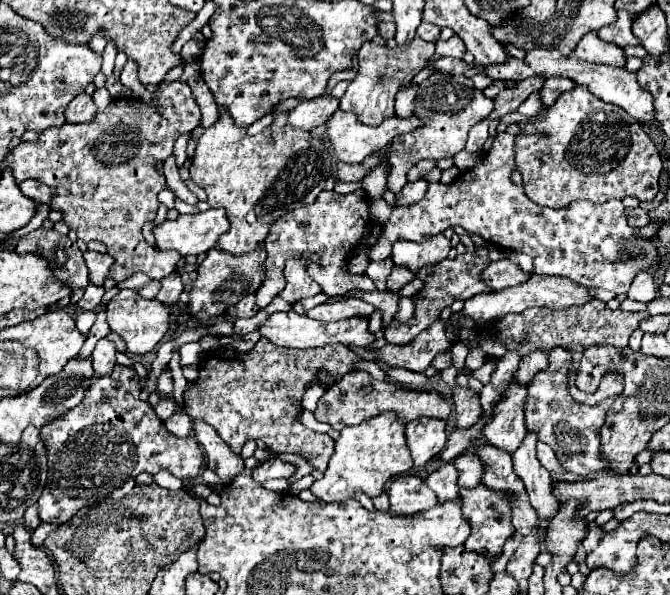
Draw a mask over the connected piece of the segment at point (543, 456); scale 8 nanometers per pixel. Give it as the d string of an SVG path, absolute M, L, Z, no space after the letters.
M538 443L536 445L536 457L538 457L538 461L550 471L550 473L566 473L564 469L562 469L562 465L558 463L558 459L554 457L554 451L548 447L548 445L544 445L544 443Z

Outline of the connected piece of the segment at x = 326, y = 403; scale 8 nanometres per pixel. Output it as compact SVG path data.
M352 371L348 373L348 377L342 377L340 381L336 381L336 385L330 385L326 389L322 399L318 401L314 417L318 421L332 425L336 431L342 431L348 425L358 425L364 419L370 419L388 409L402 413L406 421L414 421L422 415L436 417L436 419L448 419L448 415L452 413L450 403L438 391L418 391L418 389L412 391L412 389L404 389L390 381L378 381L366 371Z

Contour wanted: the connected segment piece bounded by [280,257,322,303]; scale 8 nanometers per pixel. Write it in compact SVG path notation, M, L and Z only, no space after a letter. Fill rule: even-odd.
M298 257L286 261L284 275L286 275L288 283L286 283L284 291L280 293L280 297L288 303L296 303L304 297L312 297L312 295L318 295L322 291L320 285L308 275L304 261L298 259Z

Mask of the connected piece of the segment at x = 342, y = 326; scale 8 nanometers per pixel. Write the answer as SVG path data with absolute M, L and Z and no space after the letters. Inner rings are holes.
M296 311L288 313L272 313L260 327L260 337L272 341L276 347L294 347L294 349L312 349L326 343L344 343L344 345L356 345L366 347L376 341L376 337L368 331L368 319L364 317L350 317L334 323L322 323L314 321L308 315L298 315Z

